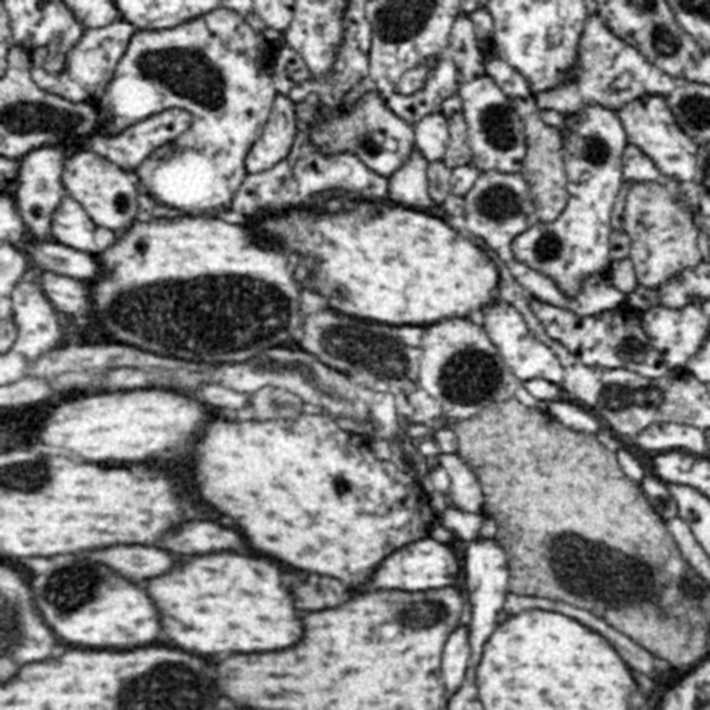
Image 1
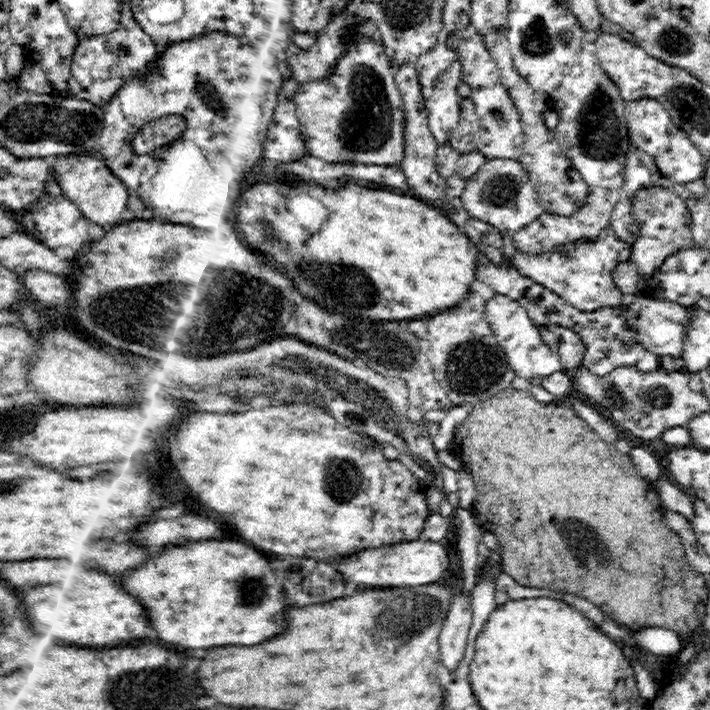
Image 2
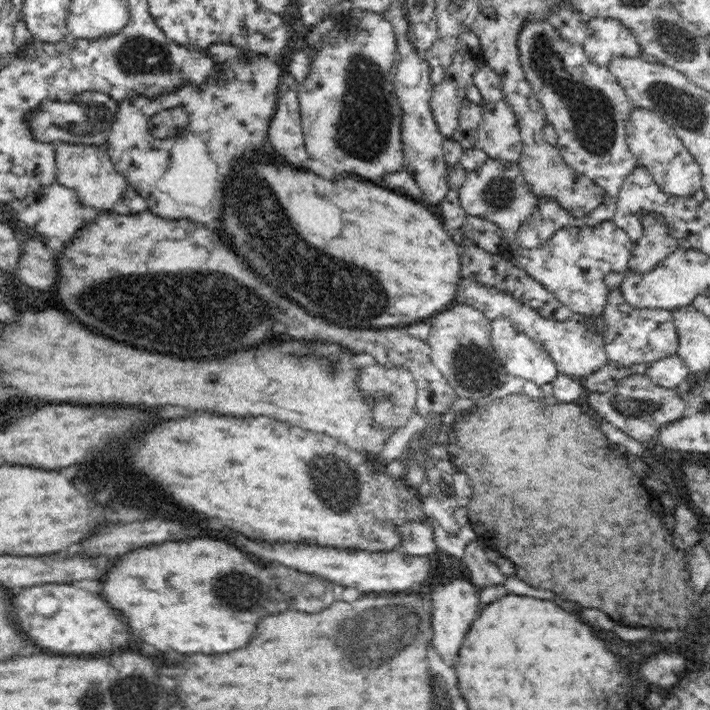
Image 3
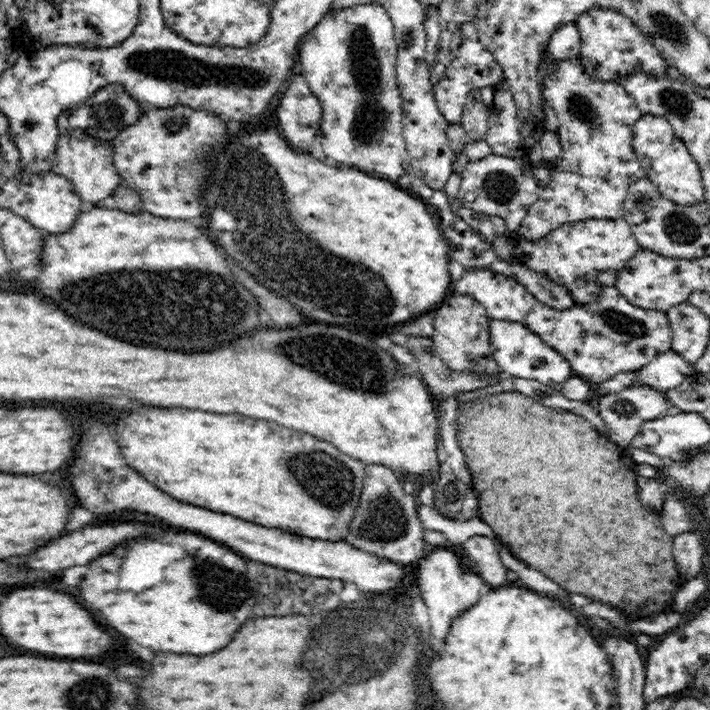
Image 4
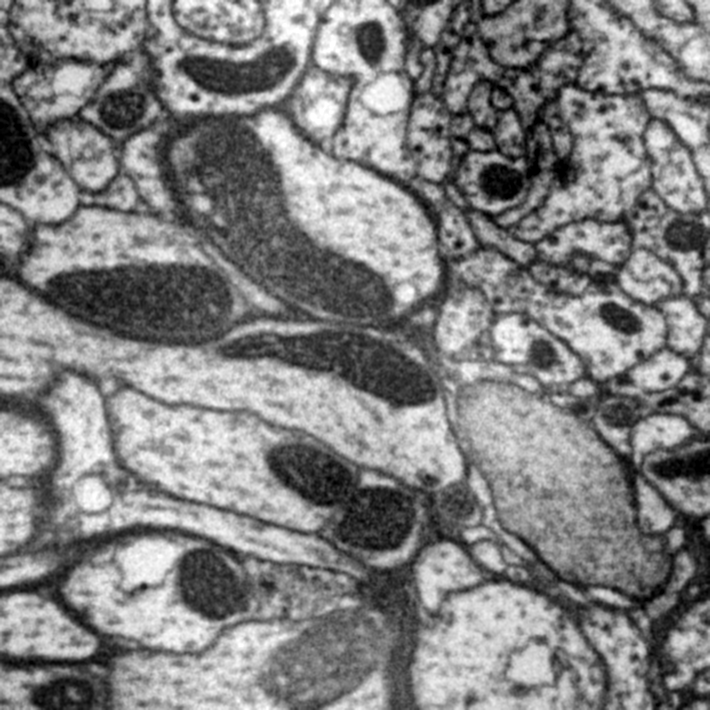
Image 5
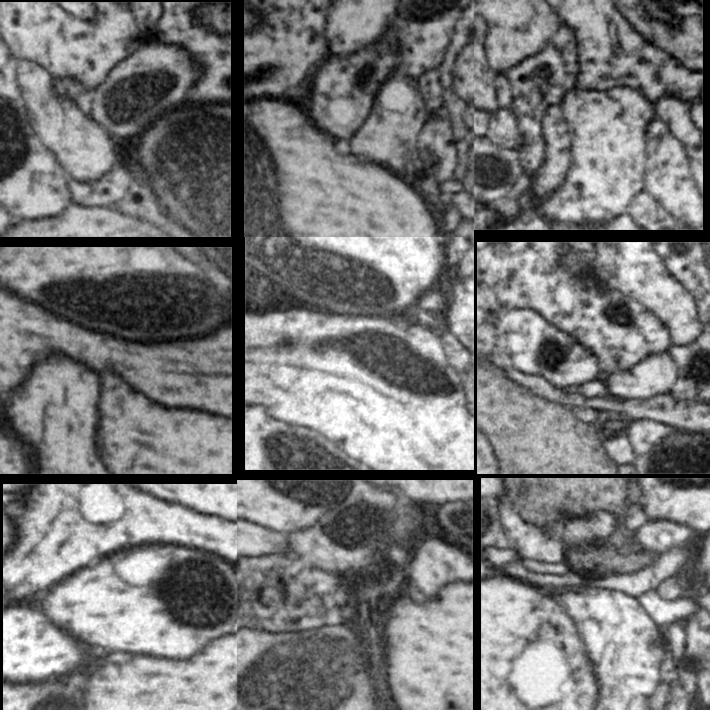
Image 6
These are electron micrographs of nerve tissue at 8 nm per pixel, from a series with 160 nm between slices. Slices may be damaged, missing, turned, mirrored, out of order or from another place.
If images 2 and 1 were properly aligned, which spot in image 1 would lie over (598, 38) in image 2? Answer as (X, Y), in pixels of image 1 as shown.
(596, 44)

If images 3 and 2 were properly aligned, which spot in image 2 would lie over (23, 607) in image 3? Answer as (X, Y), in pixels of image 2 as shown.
(21, 613)

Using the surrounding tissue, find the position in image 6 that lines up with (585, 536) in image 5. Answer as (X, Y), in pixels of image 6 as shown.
(592, 540)

